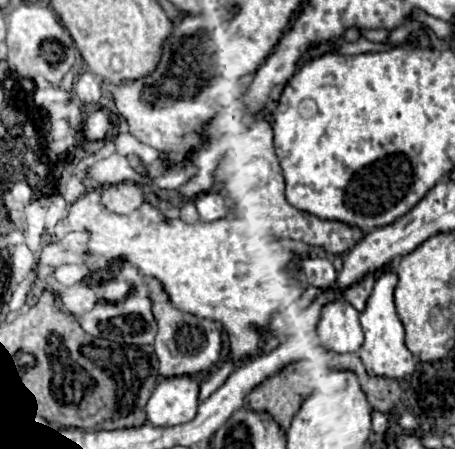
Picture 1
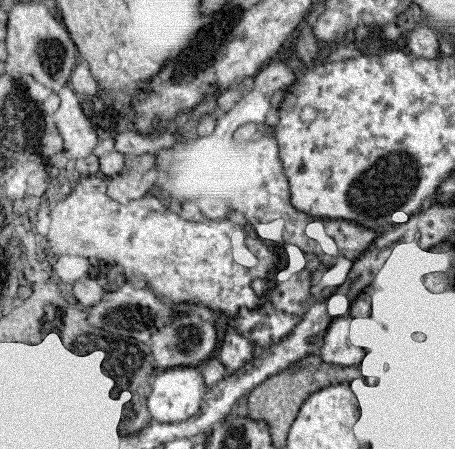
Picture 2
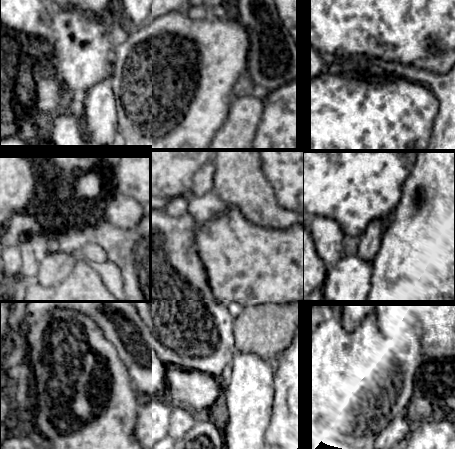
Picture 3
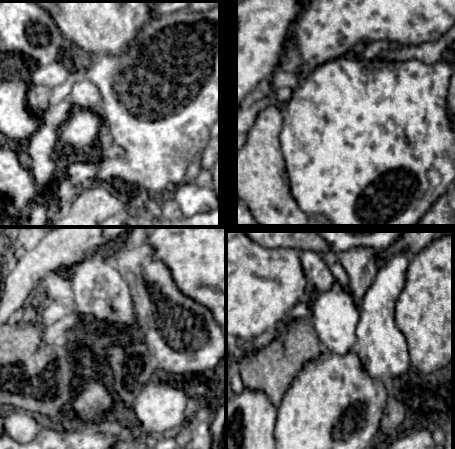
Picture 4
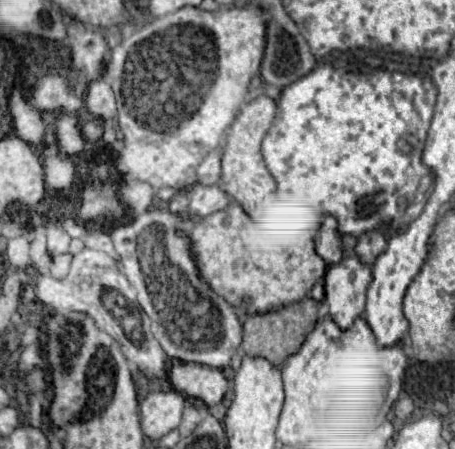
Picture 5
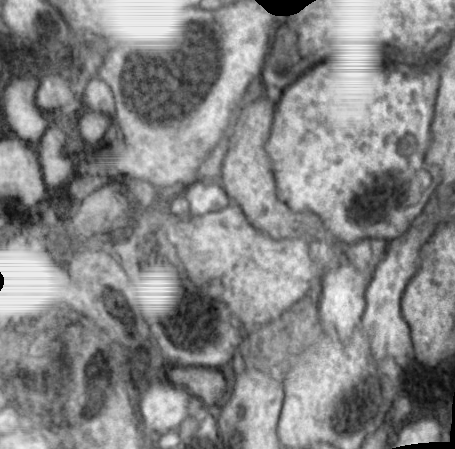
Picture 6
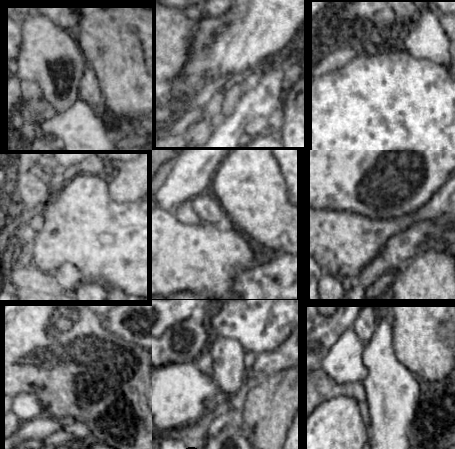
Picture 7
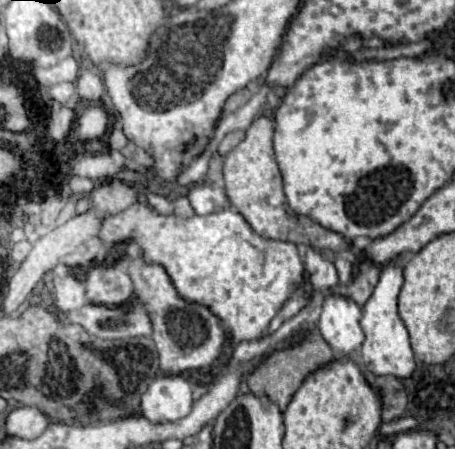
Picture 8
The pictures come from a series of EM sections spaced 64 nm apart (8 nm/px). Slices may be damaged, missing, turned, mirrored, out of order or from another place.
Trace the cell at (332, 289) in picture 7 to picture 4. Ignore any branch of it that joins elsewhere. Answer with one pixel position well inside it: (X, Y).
(320, 275)

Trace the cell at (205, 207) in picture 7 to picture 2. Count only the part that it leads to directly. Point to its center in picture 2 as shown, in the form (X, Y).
(213, 206)

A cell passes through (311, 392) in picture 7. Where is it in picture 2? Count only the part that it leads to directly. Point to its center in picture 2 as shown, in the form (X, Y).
(277, 401)

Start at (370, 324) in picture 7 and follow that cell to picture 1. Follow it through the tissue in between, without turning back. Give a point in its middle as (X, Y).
(359, 293)

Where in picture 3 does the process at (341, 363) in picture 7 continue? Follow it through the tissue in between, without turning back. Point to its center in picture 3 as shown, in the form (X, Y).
(347, 283)

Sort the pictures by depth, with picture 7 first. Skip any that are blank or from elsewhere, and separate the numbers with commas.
7, 2, 1, 8, 4, 6, 5, 3

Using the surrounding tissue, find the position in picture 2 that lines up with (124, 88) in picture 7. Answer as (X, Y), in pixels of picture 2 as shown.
(116, 80)

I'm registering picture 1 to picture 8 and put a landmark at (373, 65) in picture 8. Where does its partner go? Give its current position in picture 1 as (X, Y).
(371, 59)

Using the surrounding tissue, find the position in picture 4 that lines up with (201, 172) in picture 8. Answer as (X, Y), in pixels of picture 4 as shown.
(191, 174)

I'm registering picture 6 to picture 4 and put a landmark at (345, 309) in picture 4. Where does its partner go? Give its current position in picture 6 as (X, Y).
(350, 301)

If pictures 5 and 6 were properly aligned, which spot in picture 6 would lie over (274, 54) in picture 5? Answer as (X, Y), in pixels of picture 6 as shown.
(274, 54)

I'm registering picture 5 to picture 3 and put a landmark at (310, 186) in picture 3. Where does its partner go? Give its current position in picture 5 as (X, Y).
(315, 178)

